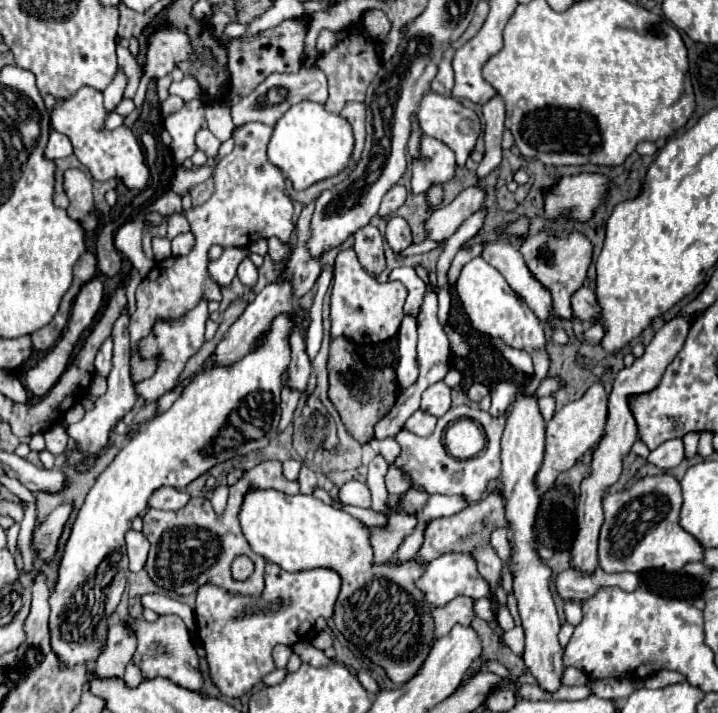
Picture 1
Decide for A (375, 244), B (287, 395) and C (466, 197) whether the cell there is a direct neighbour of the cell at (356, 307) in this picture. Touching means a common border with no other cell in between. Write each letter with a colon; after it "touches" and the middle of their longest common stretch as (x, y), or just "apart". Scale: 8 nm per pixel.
A: touches (360, 262)
B: apart
C: apart

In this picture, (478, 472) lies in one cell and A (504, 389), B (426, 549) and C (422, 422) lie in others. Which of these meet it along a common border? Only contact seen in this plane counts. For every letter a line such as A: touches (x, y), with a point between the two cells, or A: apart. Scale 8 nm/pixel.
A: touches (495, 417)
B: touches (478, 500)
C: touches (419, 435)

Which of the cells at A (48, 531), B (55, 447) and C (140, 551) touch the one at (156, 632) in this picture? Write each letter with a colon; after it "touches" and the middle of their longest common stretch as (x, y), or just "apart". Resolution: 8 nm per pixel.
A: apart
B: apart
C: apart

